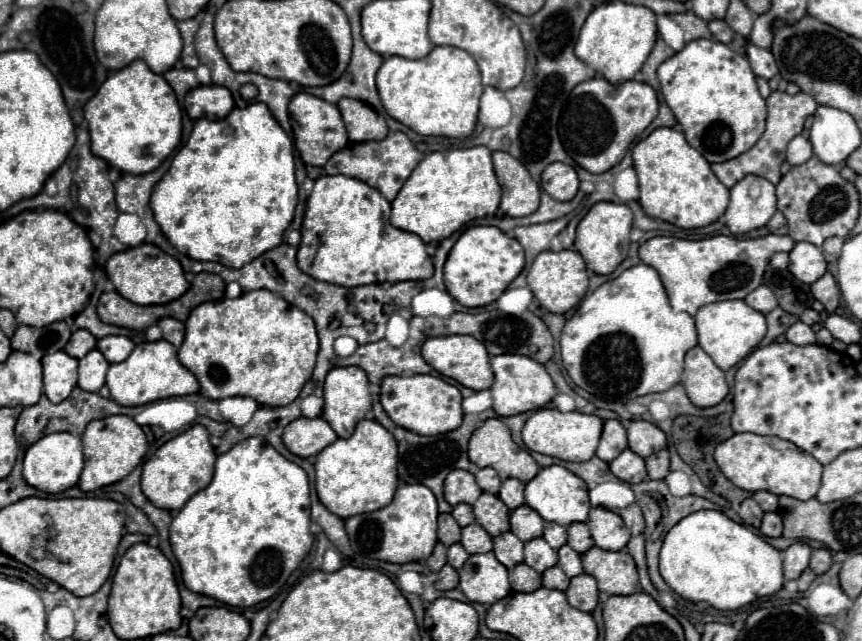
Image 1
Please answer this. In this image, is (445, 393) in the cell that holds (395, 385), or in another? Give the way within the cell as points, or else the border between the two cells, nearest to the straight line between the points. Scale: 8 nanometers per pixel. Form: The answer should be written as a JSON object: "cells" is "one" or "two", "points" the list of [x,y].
{"cells":"one","points":[[401,392]]}

